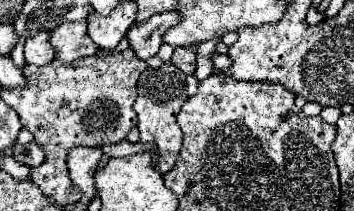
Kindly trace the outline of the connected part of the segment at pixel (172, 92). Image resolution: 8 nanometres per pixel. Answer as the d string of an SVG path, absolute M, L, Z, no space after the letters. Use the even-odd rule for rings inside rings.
M166 63L160 69L146 69L138 79L138 97L134 103L134 111L138 113L140 143L154 143L158 147L158 161L154 169L162 175L174 167L180 155L182 131L176 123L176 115L180 113L180 107L186 99L188 99L186 75L172 63Z

